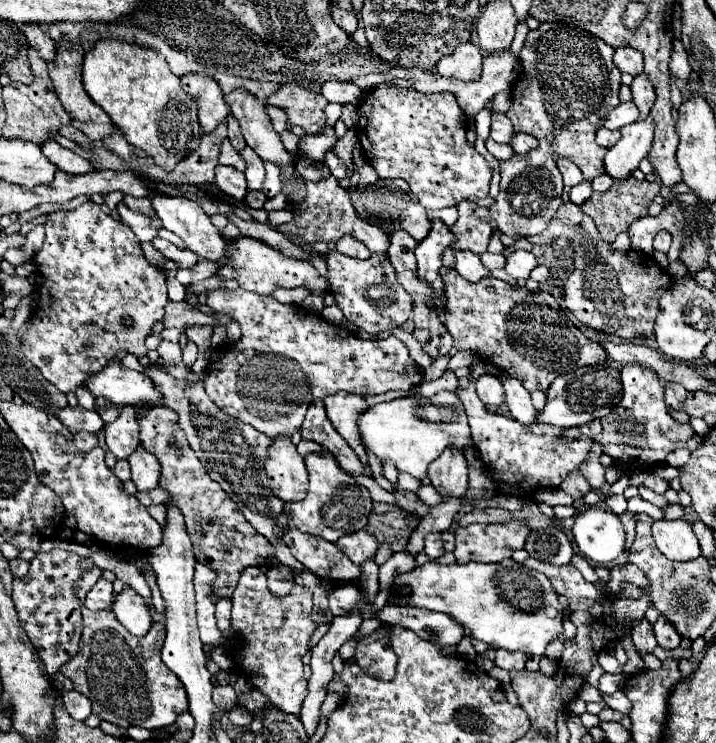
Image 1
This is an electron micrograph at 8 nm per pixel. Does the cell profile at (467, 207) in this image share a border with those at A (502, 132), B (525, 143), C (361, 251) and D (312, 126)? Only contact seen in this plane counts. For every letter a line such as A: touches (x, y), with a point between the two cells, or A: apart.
A: apart
B: apart
C: apart
D: apart

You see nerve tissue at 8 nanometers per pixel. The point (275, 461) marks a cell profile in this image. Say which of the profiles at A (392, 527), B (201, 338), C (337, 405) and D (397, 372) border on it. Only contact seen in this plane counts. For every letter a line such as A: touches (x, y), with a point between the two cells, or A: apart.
A: apart
B: apart
C: apart
D: touches (281, 436)

